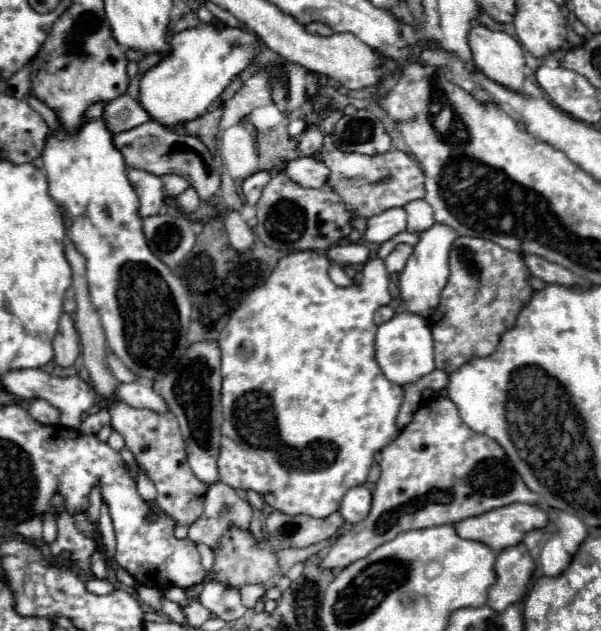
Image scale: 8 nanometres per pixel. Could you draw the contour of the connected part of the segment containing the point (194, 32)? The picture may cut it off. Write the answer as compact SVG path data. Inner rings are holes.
M230 26L190 28L170 38L170 52L140 78L140 106L150 114L150 120L176 126L186 124L212 106L224 88L248 68L258 52L254 34Z

